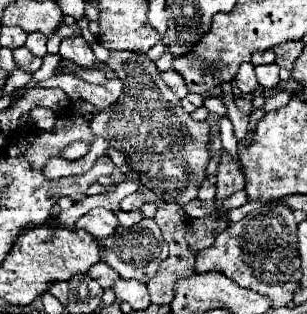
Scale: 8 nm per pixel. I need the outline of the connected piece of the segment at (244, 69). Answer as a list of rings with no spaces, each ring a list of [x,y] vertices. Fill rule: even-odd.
[[[244,62],[236,74],[234,86],[242,92],[242,94],[252,94],[256,92],[256,74],[254,74],[254,64]]]

